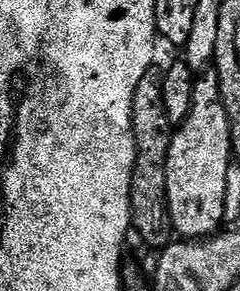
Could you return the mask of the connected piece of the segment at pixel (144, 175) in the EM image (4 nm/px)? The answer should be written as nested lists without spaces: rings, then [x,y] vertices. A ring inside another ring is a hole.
[[[153,66],[137,82],[137,90],[133,94],[133,114],[131,125],[135,135],[135,165],[133,166],[133,178],[131,179],[131,227],[134,235],[139,235],[149,247],[154,250],[162,250],[172,243],[173,229],[171,219],[167,213],[167,159],[169,158],[169,146],[173,135],[173,125],[165,114],[165,102],[163,101],[163,72]]]

